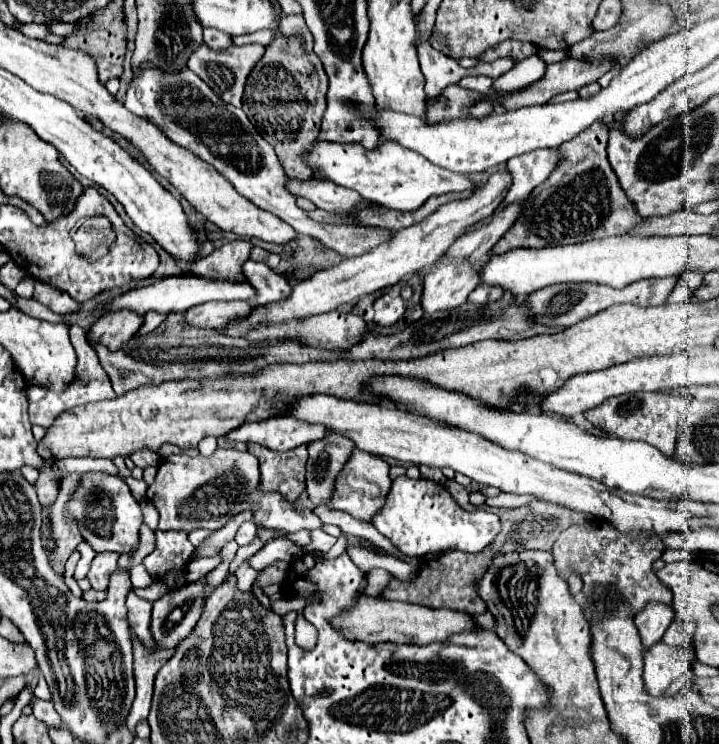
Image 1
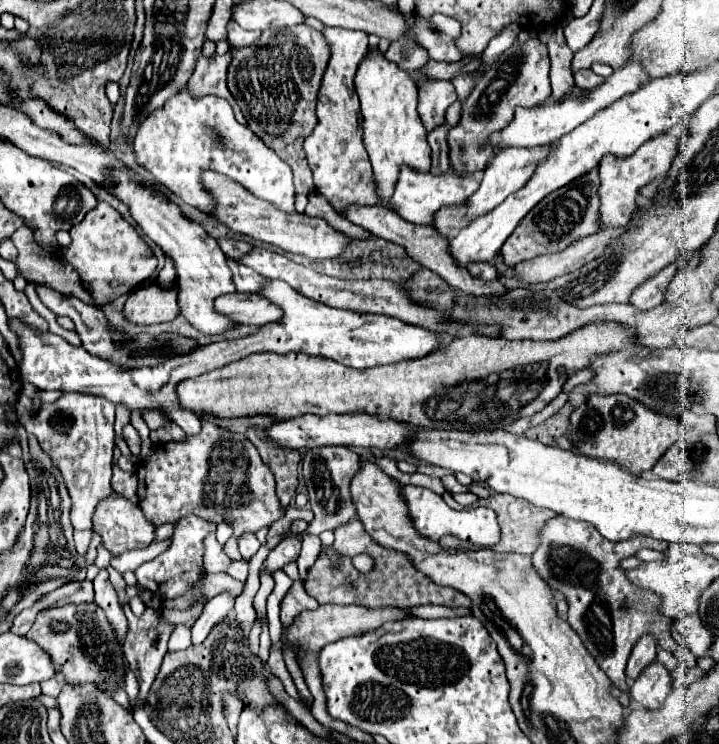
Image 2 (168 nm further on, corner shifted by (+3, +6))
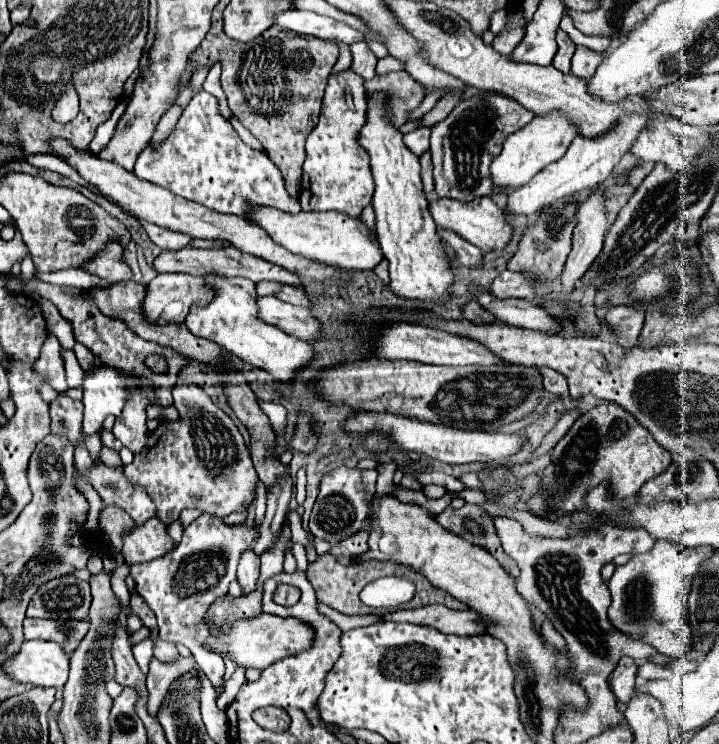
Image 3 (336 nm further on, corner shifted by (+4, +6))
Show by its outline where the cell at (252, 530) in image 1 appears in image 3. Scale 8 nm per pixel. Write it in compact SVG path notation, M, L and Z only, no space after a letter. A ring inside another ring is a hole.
M249 550L241 556L237 568L237 582L241 584L243 596L257 590L257 580L259 580L259 558L253 554L253 550Z

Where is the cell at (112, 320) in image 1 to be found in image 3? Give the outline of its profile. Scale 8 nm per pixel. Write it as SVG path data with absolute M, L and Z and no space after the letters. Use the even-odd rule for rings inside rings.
M157 274L147 288L143 308L151 322L171 324L171 322L185 322L185 318L189 316L189 308L193 304L205 304L205 300L209 300L209 288L205 288L203 278L191 274Z

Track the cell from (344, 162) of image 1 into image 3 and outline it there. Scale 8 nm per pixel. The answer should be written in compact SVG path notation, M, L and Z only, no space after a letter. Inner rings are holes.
M435 198L429 204L429 212L431 212L437 226L457 232L459 236L463 236L467 242L481 248L483 252L503 250L513 238L513 226L507 222L505 210L499 208L491 198L477 198L469 204L459 202L459 200L449 200L449 198L441 198L441 200Z

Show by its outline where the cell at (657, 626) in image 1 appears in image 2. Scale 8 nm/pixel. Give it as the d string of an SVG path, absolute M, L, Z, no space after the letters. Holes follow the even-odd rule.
M642 636L642 640L638 640L638 644L632 648L632 654L628 658L628 666L626 666L626 682L632 684L638 674L656 660L656 640L654 636Z

